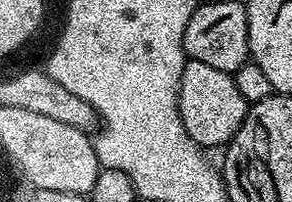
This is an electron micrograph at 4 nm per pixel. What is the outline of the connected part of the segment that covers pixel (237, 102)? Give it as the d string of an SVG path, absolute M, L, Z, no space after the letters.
M187 60L184 71L180 75L180 91L178 92L178 110L184 123L184 131L190 140L200 147L206 145L225 146L236 135L240 123L244 123L248 103L240 90L236 88L233 76L217 67L205 63Z

